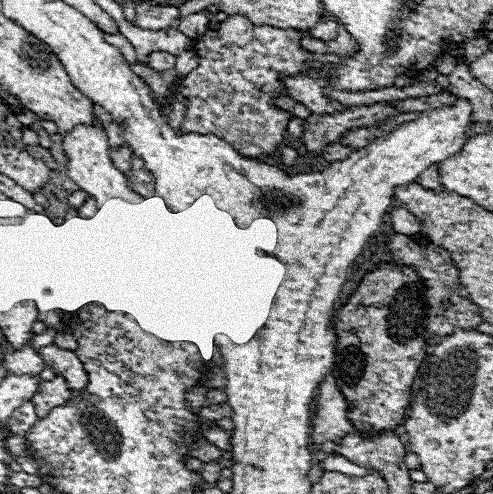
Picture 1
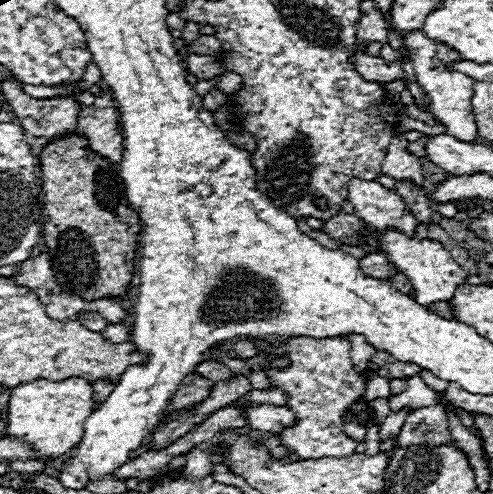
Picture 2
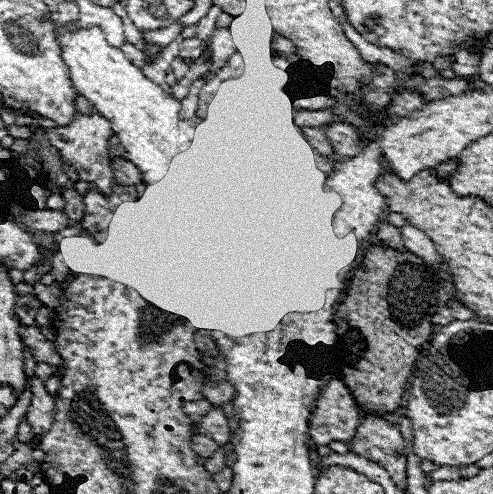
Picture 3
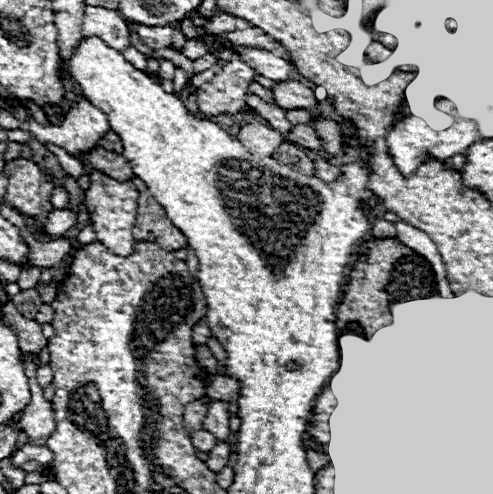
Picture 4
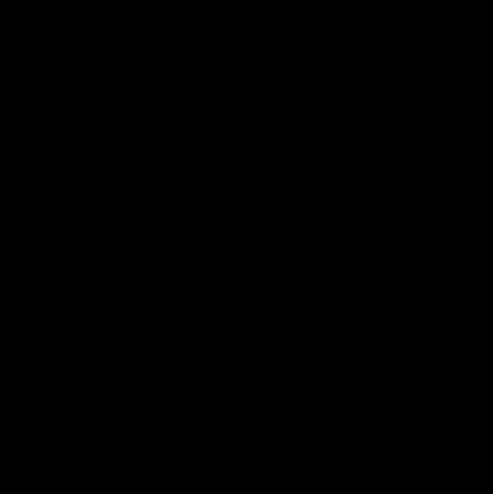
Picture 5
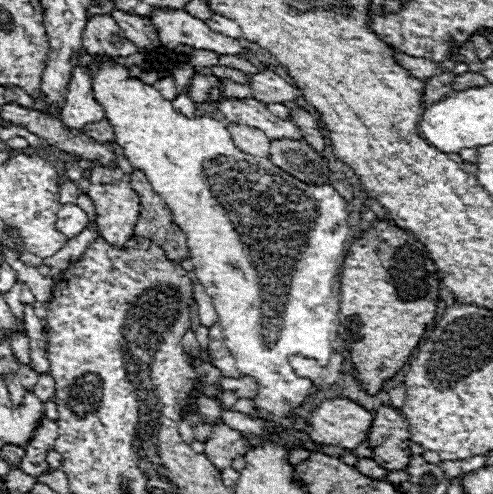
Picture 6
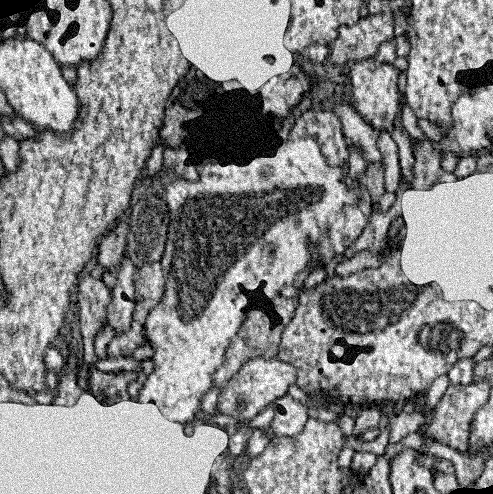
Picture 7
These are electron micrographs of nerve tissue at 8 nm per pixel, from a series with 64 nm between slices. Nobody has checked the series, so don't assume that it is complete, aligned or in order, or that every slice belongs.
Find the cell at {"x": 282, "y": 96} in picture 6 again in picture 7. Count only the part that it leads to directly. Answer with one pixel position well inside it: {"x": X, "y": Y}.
{"x": 94, "y": 296}

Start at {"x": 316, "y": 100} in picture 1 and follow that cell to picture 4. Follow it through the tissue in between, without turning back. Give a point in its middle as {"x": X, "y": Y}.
{"x": 262, "y": 61}

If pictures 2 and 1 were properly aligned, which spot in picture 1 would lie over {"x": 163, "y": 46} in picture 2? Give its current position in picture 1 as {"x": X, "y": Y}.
{"x": 243, "y": 465}

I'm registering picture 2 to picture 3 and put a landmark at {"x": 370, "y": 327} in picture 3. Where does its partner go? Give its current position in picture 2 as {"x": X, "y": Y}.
{"x": 101, "y": 223}

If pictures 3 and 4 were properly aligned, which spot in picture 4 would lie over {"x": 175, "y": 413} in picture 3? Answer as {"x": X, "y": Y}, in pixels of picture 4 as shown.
{"x": 175, "y": 413}

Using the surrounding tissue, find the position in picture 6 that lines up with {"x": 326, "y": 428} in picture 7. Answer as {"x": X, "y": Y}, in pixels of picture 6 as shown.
{"x": 49, "y": 248}

